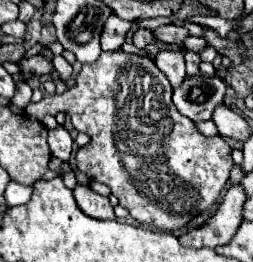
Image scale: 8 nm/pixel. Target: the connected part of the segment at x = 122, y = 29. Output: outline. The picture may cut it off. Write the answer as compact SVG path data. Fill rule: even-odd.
M108 16L106 24L104 24L104 30L102 30L102 36L100 36L100 44L102 44L102 50L118 50L124 40L126 40L126 34L132 30L132 22L128 20L120 20L118 16Z

